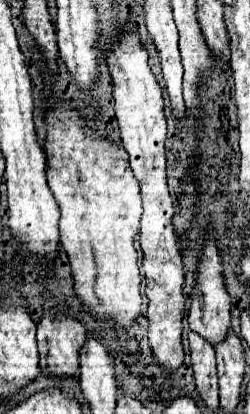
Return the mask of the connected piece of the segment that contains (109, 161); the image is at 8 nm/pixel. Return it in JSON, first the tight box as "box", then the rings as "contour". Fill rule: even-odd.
{"box":[46,104,142,326],"contour":[[[54,104],[54,110],[46,118],[48,138],[48,186],[60,206],[60,244],[66,250],[72,266],[76,296],[82,300],[94,316],[116,320],[118,326],[130,326],[140,314],[140,266],[134,250],[134,236],[138,234],[142,202],[138,196],[138,182],[134,180],[126,152],[104,136],[104,126],[88,128],[86,118],[80,118],[68,104]]]}

